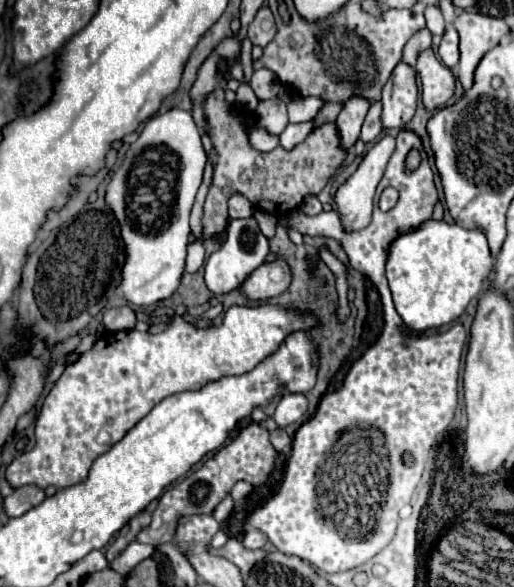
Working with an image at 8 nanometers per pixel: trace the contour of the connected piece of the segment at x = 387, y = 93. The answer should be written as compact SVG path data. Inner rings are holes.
M403 62L395 66L391 78L383 86L381 104L383 128L403 128L413 118L417 106L417 82L411 66Z

